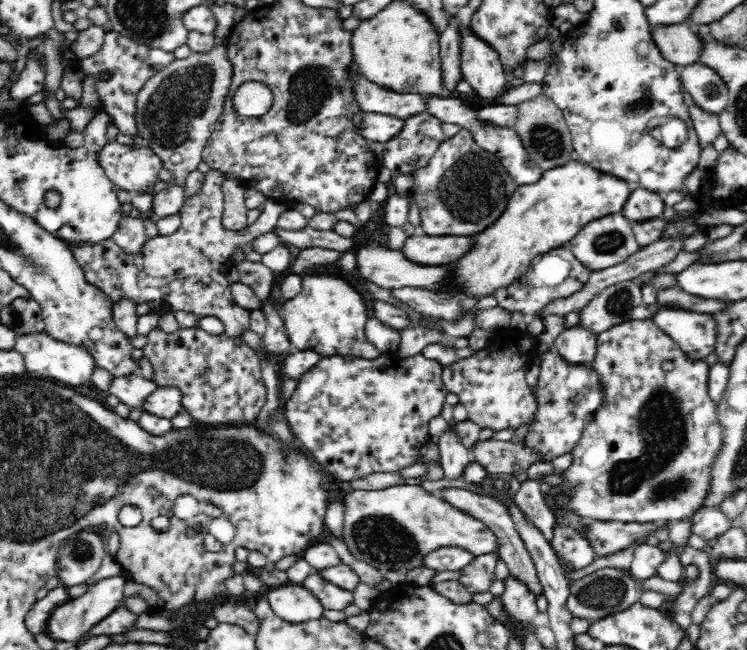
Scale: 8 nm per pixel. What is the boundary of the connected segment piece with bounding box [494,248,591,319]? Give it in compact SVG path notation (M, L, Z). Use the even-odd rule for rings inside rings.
M554 248L544 254L536 254L531 260L528 272L526 271L520 278L517 278L510 286L496 289L494 296L498 306L502 309L511 313L523 312L528 319L536 318L553 300L568 298L582 290L588 282L590 273L589 268L586 268L578 259L574 260L574 264L570 264L568 260L558 256L558 252Z

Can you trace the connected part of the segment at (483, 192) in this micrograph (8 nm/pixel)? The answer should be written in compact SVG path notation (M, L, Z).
M461 128L455 136L442 142L428 164L418 168L411 176L413 186L410 194L420 210L423 234L431 237L465 237L484 230L502 214L508 199L518 187L508 175L502 161L494 153L484 150L475 141L474 135L465 128Z

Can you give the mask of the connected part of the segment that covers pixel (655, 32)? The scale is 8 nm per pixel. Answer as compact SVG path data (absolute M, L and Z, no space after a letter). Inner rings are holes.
M686 22L650 26L650 32L665 60L683 67L699 63L702 38Z

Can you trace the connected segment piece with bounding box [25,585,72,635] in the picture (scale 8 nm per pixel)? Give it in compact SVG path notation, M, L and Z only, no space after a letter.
M59 586L54 590L50 590L48 595L42 600L37 600L32 608L26 613L25 623L28 630L34 634L46 631L47 620L50 614L60 606L60 604L68 603L71 600L68 588Z

